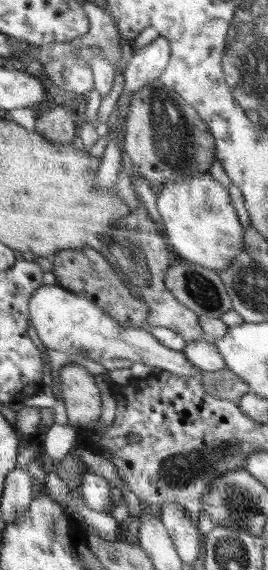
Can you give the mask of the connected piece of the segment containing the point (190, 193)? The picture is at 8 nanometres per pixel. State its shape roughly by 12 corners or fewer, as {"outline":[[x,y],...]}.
{"outline":[[209,171],[167,181],[160,226],[183,260],[217,272],[244,249]]}

